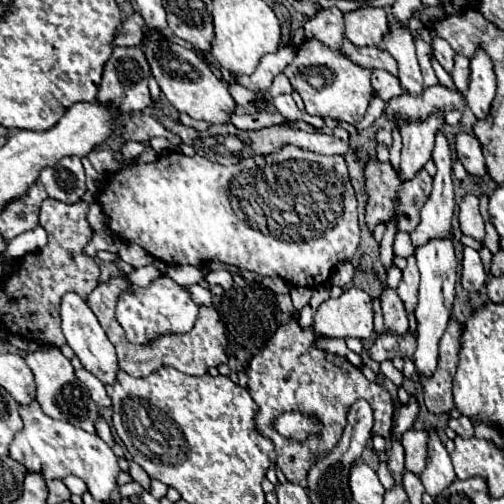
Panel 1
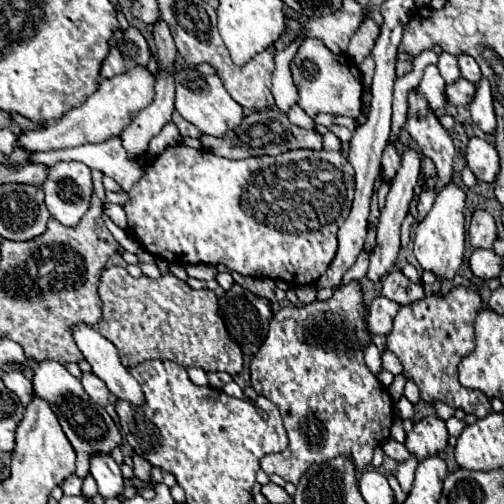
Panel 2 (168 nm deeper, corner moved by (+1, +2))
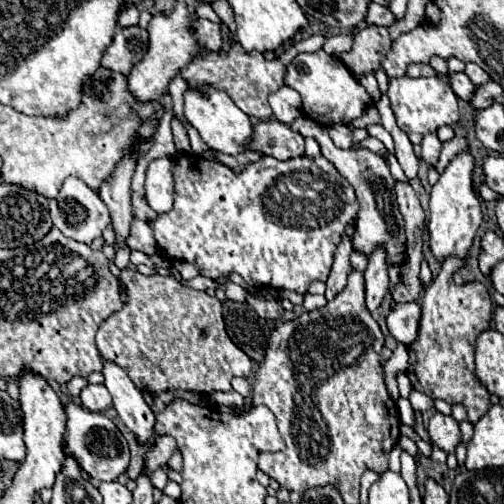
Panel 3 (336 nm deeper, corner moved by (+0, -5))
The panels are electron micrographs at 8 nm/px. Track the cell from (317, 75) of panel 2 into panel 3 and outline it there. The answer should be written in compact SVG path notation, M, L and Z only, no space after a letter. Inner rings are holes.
M323 49L315 53L299 53L285 69L285 85L299 91L303 113L325 127L337 123L347 125L349 121L361 117L363 111L375 103L367 89L351 75L351 71L337 57L327 55Z

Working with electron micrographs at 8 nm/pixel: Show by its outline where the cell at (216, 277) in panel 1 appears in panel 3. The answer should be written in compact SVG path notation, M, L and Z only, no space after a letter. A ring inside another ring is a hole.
M231 281L227 283L225 293L227 293L227 299L231 299L231 301L245 301L245 297L247 297L247 291L241 285L235 285Z

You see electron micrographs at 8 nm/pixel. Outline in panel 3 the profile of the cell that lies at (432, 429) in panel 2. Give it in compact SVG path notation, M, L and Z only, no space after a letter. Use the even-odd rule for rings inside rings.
M435 413L431 419L429 419L429 427L427 427L433 443L447 451L447 453L453 453L455 447L459 445L461 441L461 431L459 431L459 423L451 417L451 415L443 415L443 413Z

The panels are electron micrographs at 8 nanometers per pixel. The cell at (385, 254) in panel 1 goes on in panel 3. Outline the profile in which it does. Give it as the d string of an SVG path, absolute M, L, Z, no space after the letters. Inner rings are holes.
M377 249L369 257L369 265L365 269L365 303L367 309L373 313L389 289L389 277L387 277L387 265L385 265L385 251Z

